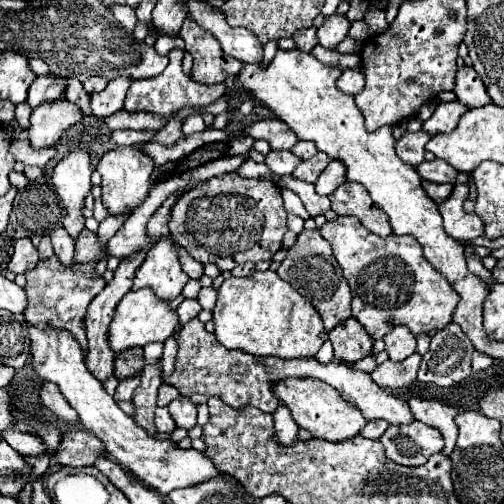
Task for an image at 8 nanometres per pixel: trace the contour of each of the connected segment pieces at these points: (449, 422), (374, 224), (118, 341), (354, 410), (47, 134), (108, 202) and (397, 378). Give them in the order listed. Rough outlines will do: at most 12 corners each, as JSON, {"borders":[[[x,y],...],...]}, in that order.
{"borders":[[[408,399],[416,421],[444,435],[442,455],[454,449],[458,409],[436,400]],[[360,183],[330,195],[332,211],[358,217],[378,237],[392,233],[388,217]],[[150,289],[124,295],[108,329],[114,355],[166,341],[176,311]],[[284,379],[274,393],[312,437],[338,443],[368,423],[318,379]],[[48,101],[30,115],[32,149],[54,147],[82,119],[68,101]],[[144,145],[102,155],[102,203],[110,215],[148,197],[154,161]],[[418,353],[398,363],[388,359],[372,379],[380,387],[410,387],[422,357]]]}

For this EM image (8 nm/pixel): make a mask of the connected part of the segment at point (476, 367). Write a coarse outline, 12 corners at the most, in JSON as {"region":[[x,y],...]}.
{"region":[[474,351],[472,371],[484,371],[496,359]]}

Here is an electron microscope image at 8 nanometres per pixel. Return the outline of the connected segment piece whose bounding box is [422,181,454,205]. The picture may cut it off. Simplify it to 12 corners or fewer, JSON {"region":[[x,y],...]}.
{"region":[[426,183],[424,191],[428,197],[442,205],[454,185],[436,185],[436,183]]}

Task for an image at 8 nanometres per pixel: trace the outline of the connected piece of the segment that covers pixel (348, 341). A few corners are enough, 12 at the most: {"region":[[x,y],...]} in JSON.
{"region":[[354,317],[328,333],[334,357],[352,365],[372,353],[374,341]]}

